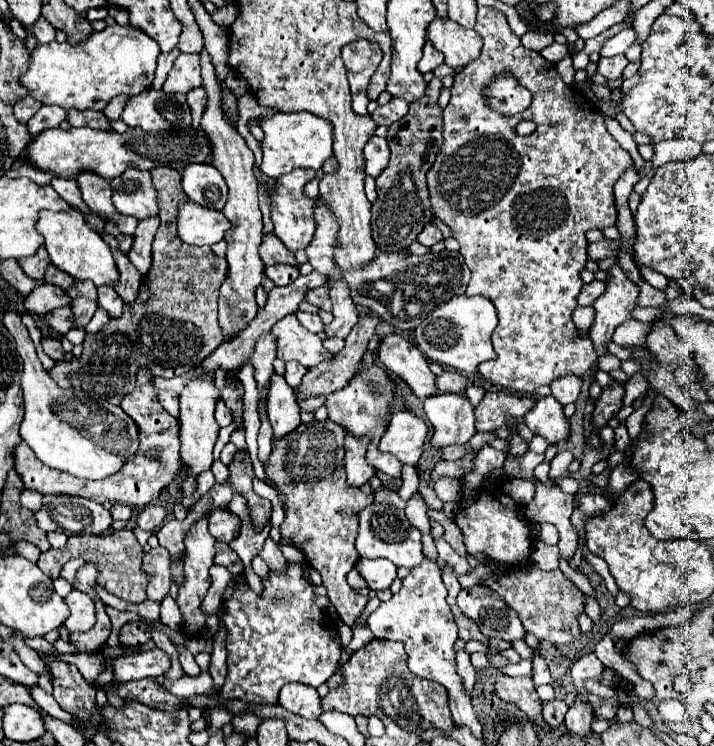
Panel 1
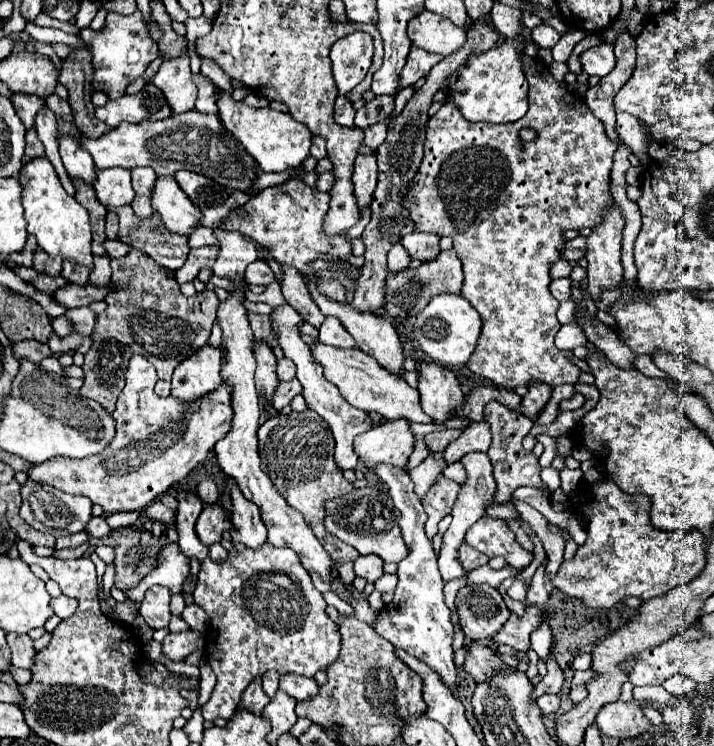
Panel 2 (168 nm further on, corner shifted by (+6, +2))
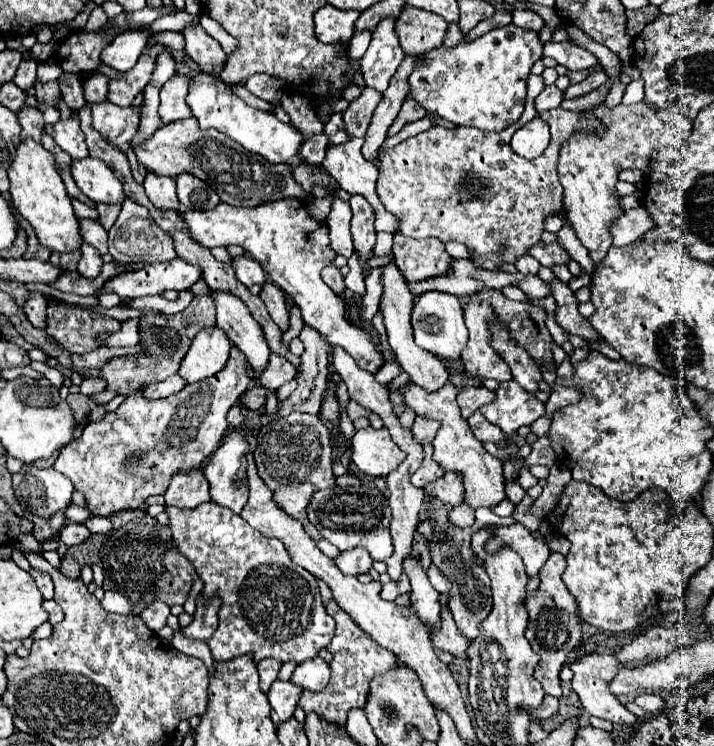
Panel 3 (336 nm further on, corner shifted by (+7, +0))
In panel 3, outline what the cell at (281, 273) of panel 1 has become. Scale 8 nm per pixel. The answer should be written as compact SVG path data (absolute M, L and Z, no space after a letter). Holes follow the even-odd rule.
M235 257L233 259L233 269L235 269L235 275L237 275L237 279L243 283L243 285L247 285L247 287L251 287L251 285L255 285L255 283L259 283L259 285L263 285L265 281L267 281L267 277L265 277L265 271L261 269L261 265L255 261L255 259L251 259L251 257Z

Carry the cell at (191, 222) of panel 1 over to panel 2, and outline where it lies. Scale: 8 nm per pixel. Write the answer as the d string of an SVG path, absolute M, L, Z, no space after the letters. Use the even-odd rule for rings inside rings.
M172 175L156 177L150 203L152 209L160 215L166 229L180 235L192 235L192 231L198 227L198 219L202 213L178 187Z

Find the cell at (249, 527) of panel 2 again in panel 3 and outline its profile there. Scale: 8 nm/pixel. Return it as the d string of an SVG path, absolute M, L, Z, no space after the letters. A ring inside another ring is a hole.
M231 431L205 467L205 477L211 485L211 499L235 513L239 513L247 503L245 451L249 451L247 431Z

